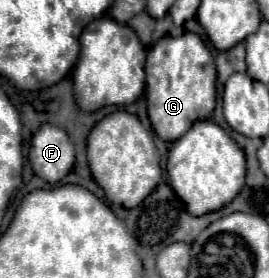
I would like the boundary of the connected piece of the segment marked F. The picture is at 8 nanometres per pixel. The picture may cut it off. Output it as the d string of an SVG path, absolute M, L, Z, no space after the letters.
M42 124L32 136L28 160L36 176L54 184L70 172L74 164L74 144L62 128Z

